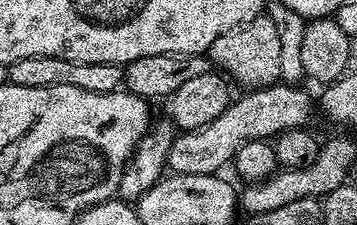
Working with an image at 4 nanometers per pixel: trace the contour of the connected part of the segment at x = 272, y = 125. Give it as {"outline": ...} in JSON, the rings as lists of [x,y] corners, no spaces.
{"outline":[[[279,81],[274,84],[273,87],[260,87],[257,89],[247,90],[246,95],[242,95],[235,98],[229,105],[224,109],[224,113],[220,113],[220,117],[216,117],[216,121],[208,121],[208,125],[204,125],[200,129],[196,129],[195,131],[182,131],[181,133],[175,134],[174,140],[172,141],[172,149],[168,149],[168,161],[166,162],[167,168],[173,174],[176,175],[213,175],[215,173],[221,172],[223,169],[222,166],[229,164],[231,160],[233,160],[234,154],[236,153],[236,149],[240,149],[240,145],[244,145],[248,141],[252,141],[253,139],[265,139],[267,141],[273,140],[280,133],[287,131],[288,129],[296,129],[297,127],[306,127],[309,124],[309,119],[314,115],[314,105],[316,109],[316,103],[310,100],[310,95],[308,92],[302,88],[302,85],[291,85],[285,81]]]}

